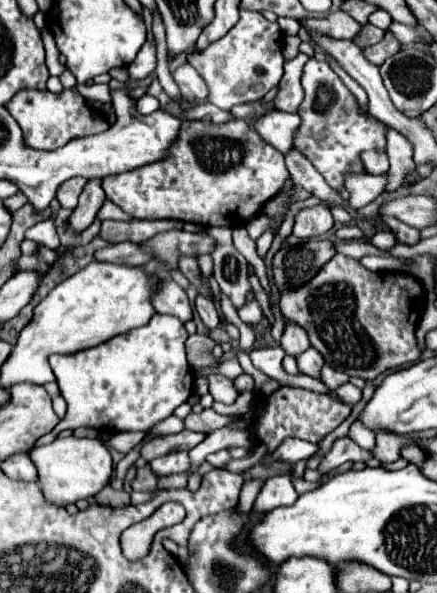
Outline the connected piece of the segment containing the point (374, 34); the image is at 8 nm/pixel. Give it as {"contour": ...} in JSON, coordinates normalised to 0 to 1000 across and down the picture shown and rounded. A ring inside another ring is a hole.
{"contour":[[[835,39],[826,42],[826,52],[822,52],[822,62],[812,62],[808,69],[822,76],[822,79],[840,79],[840,76],[858,76],[876,66],[876,49],[867,46],[854,46],[849,39]]]}

